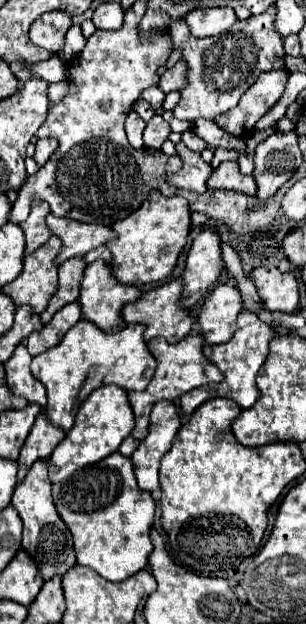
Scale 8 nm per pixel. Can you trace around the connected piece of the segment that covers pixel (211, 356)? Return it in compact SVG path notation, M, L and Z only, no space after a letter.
M243 309L239 313L239 317L237 317L237 331L235 331L235 335L227 343L203 347L203 355L209 361L213 361L213 365L217 365L217 369L225 375L225 379L221 381L221 391L209 391L211 397L215 397L215 395L229 397L239 407L249 409L259 399L259 389L255 385L255 377L257 377L261 365L265 363L267 347L269 347L269 341L273 337L275 337L275 333L273 333L273 329L267 323L259 321L255 313Z

